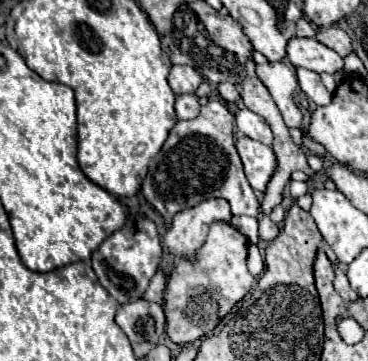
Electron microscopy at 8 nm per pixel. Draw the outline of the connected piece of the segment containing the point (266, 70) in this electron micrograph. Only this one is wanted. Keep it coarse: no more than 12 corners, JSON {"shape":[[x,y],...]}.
{"shape":[[284,62],[258,64],[284,122],[300,128],[302,114],[292,100],[296,70]]}

